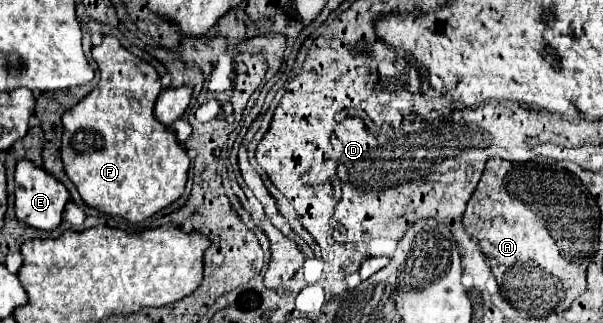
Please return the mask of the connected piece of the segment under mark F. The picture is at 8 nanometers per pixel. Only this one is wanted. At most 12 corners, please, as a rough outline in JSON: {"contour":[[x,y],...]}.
{"contour":[[113,36],[63,114],[87,206],[143,222],[183,194],[189,156],[153,116],[155,68]]}

